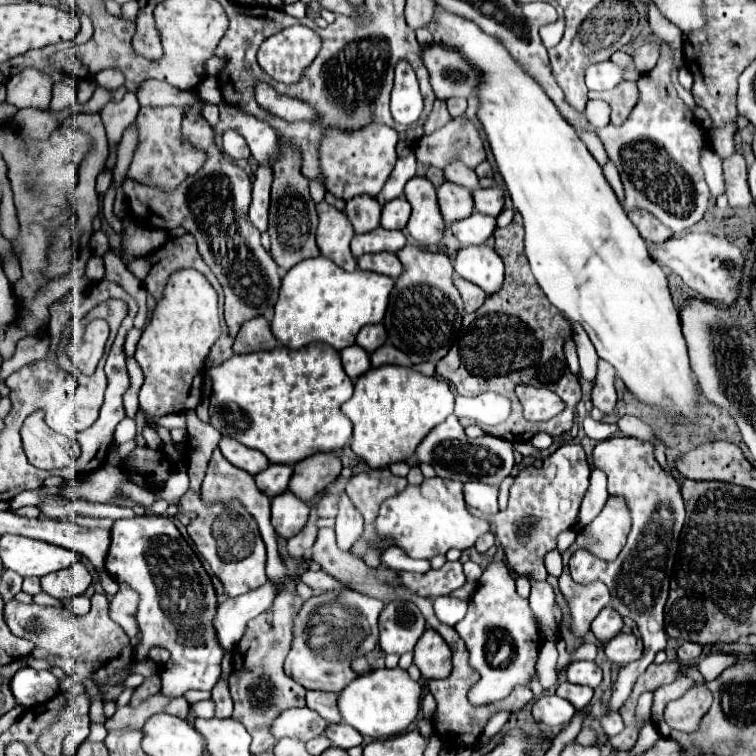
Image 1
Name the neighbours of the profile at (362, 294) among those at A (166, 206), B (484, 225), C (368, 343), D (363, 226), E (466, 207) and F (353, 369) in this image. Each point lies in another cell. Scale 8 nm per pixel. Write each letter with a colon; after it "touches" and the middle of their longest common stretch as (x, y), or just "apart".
A: touches (278, 297)
B: apart
C: touches (362, 327)
D: apart
E: apart
F: touches (347, 346)

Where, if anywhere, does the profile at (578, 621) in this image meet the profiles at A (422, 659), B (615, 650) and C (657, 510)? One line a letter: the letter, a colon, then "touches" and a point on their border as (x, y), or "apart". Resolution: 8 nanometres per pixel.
A: apart
B: apart
C: touches (590, 581)

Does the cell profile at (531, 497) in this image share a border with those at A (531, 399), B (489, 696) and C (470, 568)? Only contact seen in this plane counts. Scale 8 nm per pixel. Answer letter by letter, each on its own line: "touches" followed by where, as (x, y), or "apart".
A: apart
B: touches (510, 567)
C: apart

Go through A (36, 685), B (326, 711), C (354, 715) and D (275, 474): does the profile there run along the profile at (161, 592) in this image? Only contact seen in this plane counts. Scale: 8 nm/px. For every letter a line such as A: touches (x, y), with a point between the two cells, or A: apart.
A: apart
B: apart
C: apart
D: apart

